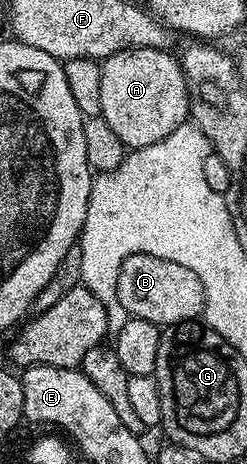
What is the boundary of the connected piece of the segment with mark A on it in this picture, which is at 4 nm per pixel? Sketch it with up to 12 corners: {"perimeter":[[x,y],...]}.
{"perimeter":[[176,54],[101,63],[100,118],[126,148],[189,119]]}

